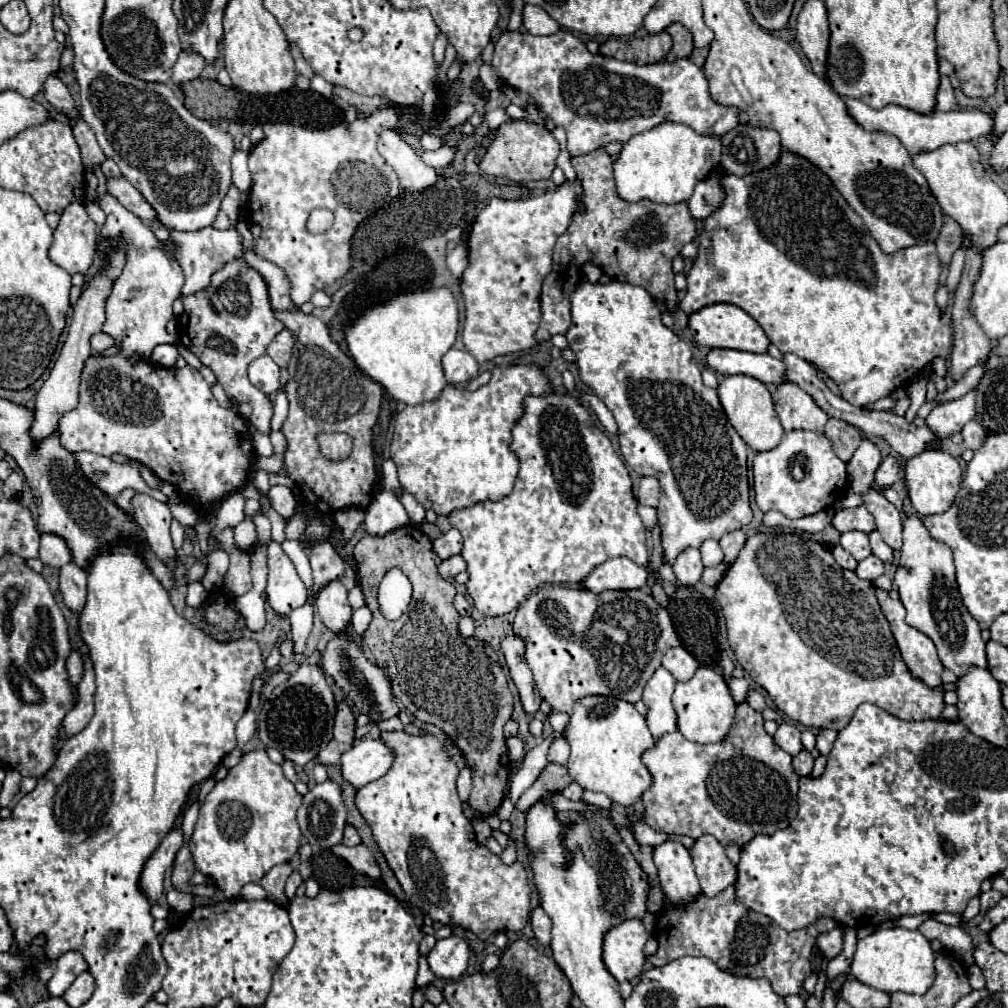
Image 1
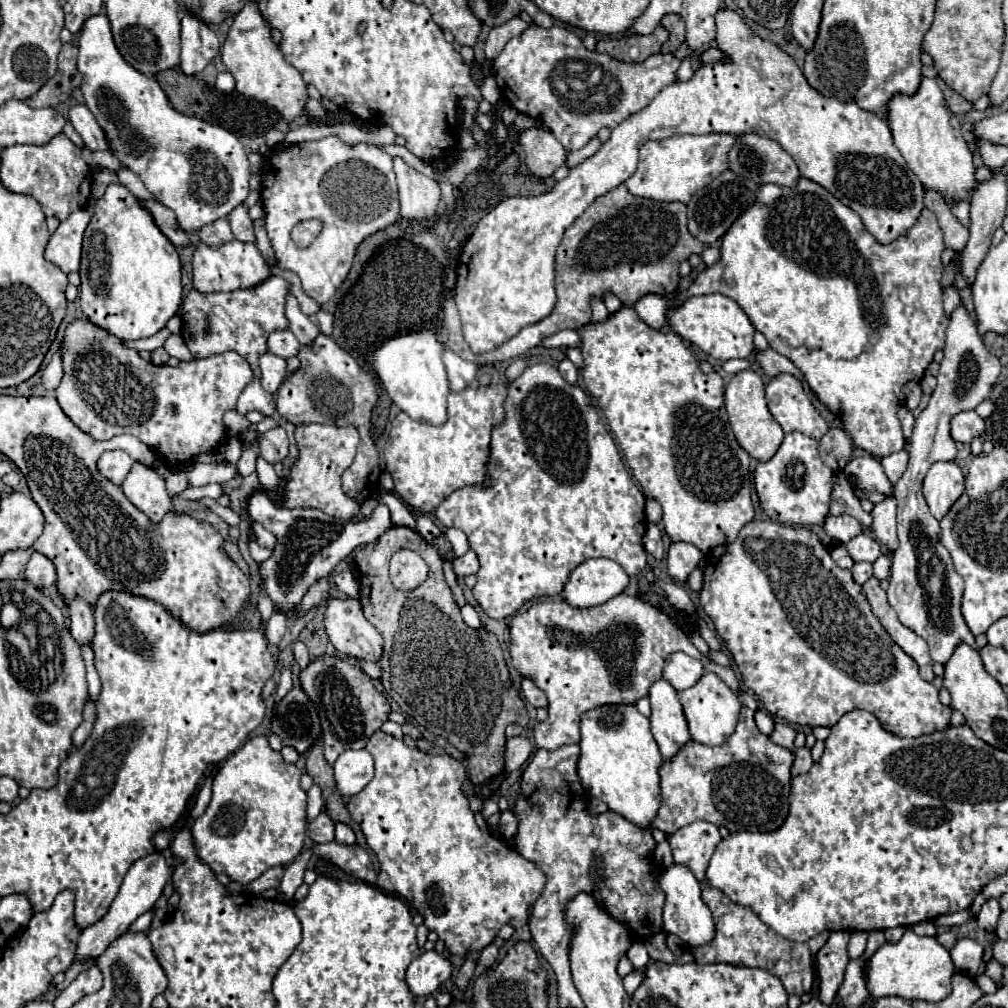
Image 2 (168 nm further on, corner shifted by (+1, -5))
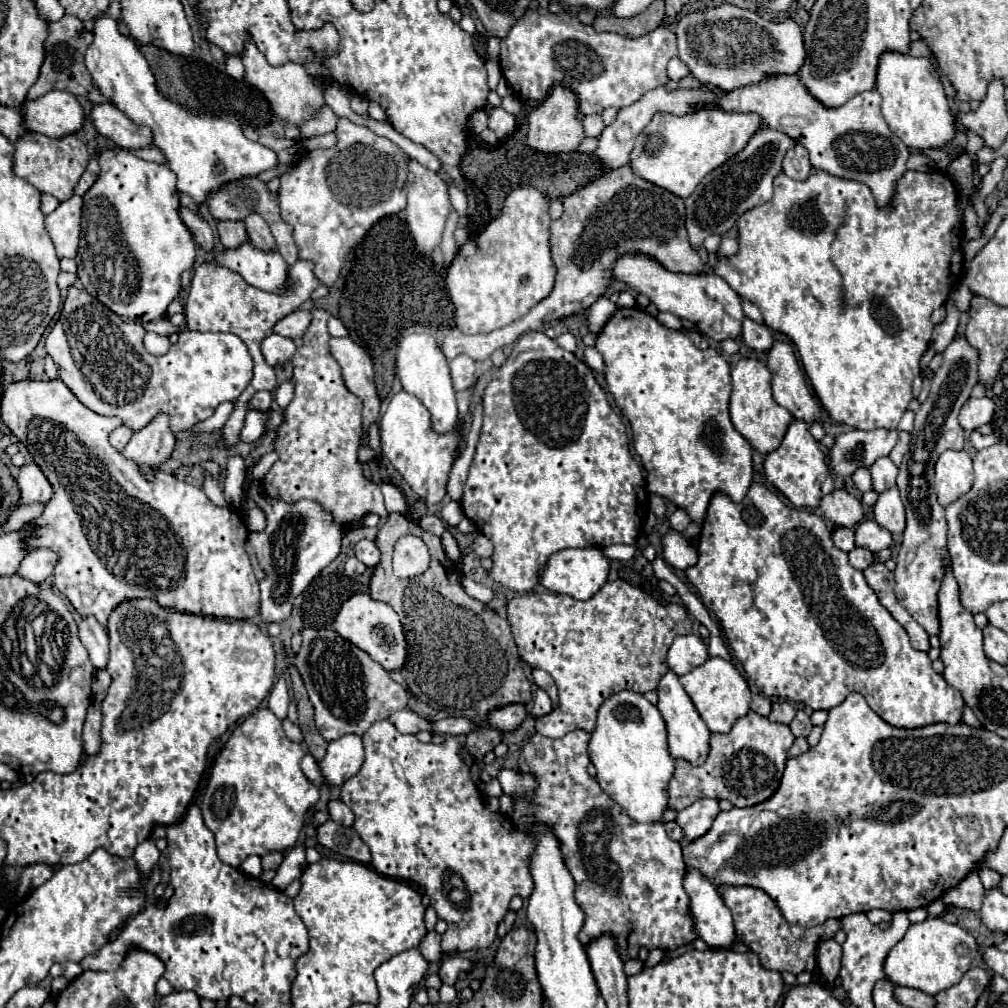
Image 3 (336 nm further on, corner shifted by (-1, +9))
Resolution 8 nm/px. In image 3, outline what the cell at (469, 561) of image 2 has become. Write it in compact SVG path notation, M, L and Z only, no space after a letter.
M480 535L480 537L476 537L474 543L472 543L472 551L476 551L480 557L490 557L492 551L494 551L494 545L492 545L492 541L490 541L488 537Z

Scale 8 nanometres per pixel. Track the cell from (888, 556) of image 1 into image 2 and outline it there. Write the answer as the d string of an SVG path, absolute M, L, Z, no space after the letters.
M838 473L836 479L834 479L834 491L830 505L830 515L838 516L840 514L848 514L856 517L862 523L864 529L872 531L872 515L866 513L860 507L860 501L854 495L854 491L852 491L850 483L846 481L844 473Z

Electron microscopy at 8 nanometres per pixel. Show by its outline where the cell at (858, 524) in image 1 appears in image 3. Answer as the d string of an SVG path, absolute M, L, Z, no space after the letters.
M834 489L820 501L820 511L838 527L856 527L864 519L862 503L844 489Z

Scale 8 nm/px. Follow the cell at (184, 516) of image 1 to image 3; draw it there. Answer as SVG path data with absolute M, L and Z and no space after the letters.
M120 425L120 427L116 427L112 433L110 433L110 443L116 447L116 449L124 449L126 447L126 443L130 441L130 437L132 437L132 429L130 427L126 427L126 425Z

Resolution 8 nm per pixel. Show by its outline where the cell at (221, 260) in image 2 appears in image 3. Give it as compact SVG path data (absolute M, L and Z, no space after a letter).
M246 241L238 249L226 249L220 253L216 261L240 273L246 283L262 291L284 295L288 289L290 265L280 257L280 253L264 253Z

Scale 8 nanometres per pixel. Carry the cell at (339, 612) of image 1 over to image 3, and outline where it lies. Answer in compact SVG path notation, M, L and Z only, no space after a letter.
M358 593L356 597L350 597L342 605L342 609L334 621L334 629L344 639L348 639L352 645L366 651L386 671L400 671L408 659L408 643L406 643L398 613L388 603L374 601L366 593Z

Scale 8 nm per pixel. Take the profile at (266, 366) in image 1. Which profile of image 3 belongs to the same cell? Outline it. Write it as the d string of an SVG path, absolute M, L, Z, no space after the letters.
M272 333L270 337L266 337L262 341L262 353L266 357L266 361L274 367L274 365L280 365L280 363L286 363L292 359L296 351L296 345L292 339L288 337L282 337L282 335L276 335Z

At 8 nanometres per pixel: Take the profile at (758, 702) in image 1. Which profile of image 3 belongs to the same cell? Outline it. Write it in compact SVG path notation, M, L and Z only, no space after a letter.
M624 579L604 583L602 589L586 601L578 601L570 595L558 595L550 591L516 595L506 605L506 619L510 623L512 637L522 661L528 663L530 667L548 671L558 685L560 707L536 719L536 731L544 737L564 737L566 733L576 729L594 731L598 709L610 695L620 693L624 689L636 693L656 689L658 681L668 671L666 667L668 647L678 635L692 633L692 623L686 607L660 605L648 593L644 593L638 587L632 587Z

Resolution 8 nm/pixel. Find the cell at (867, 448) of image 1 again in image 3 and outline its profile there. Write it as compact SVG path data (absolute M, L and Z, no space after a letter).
M880 457L872 467L872 489L876 493L882 493L886 489L896 487L896 475L898 475L898 467L892 463L890 457Z

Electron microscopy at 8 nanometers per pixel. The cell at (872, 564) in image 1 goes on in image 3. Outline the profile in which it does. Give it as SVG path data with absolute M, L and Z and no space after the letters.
M854 547L848 553L848 559L850 559L850 565L854 569L860 569L860 571L864 571L870 563L874 563L874 555L868 549L862 549L862 547Z

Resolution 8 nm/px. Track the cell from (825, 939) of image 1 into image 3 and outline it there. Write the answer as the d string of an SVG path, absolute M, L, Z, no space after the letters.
M834 939L822 941L818 947L818 969L832 983L840 971L840 945Z

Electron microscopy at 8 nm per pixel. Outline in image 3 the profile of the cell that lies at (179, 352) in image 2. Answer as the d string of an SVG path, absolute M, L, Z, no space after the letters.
M150 321L150 323L144 323L142 327L146 331L154 331L154 333L160 333L160 335L168 335L172 331L178 331L178 327L174 327L170 321Z

